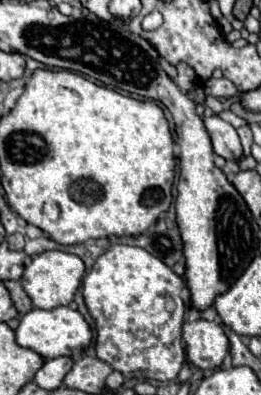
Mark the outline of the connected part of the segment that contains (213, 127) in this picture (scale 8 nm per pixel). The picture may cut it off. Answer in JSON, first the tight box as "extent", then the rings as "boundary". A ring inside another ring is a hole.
{"extent":[203,116,243,160],"boundary":[[[219,116],[203,118],[203,122],[205,122],[205,128],[211,136],[215,154],[223,156],[225,160],[241,160],[243,158],[243,148],[241,148],[239,136],[229,122],[221,120]]]}

